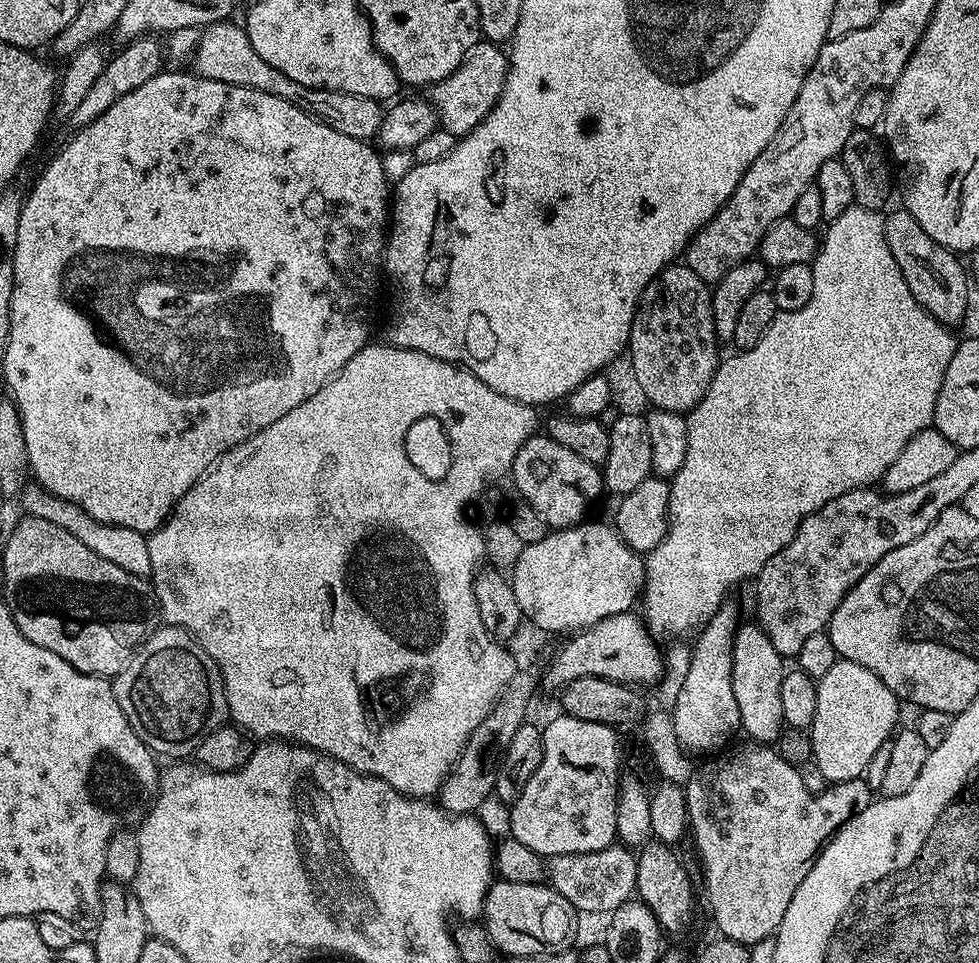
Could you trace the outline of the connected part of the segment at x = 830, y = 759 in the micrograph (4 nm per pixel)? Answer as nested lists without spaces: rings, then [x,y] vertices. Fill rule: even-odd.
[[[837,659],[836,664],[816,680],[816,689],[818,707],[810,729],[814,765],[825,776],[825,781],[859,780],[878,746],[892,739],[897,731],[901,723],[901,701],[878,674],[870,674],[870,670],[858,666],[858,662],[842,659]]]

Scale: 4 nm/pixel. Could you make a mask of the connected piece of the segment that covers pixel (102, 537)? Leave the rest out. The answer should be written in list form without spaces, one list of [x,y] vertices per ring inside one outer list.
[[[39,486],[25,487],[22,493],[23,500],[25,508],[23,511],[27,515],[34,518],[46,518],[46,522],[54,522],[54,526],[62,526],[62,530],[70,530],[70,534],[74,534],[74,538],[78,538],[82,546],[94,550],[98,558],[106,558],[106,562],[114,562],[114,566],[122,566],[122,570],[135,576],[151,577],[150,546],[145,533],[120,528],[117,524],[98,522],[98,518],[90,518],[90,514],[86,514],[86,510],[82,510],[77,504],[68,504]]]

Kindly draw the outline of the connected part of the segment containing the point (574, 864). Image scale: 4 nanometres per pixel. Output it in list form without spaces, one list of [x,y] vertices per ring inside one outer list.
[[[617,842],[611,844],[606,850],[594,850],[590,854],[562,854],[550,856],[546,860],[546,880],[551,887],[556,889],[570,906],[576,908],[577,913],[604,912],[610,914],[618,906],[622,906],[627,900],[633,899],[636,890],[636,856],[633,849],[625,848]]]

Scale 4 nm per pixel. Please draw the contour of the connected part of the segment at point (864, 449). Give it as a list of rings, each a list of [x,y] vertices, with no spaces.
[[[853,206],[847,208],[842,214],[838,214],[838,218],[834,218],[827,225],[828,233],[819,241],[818,251],[815,259],[812,260],[812,273],[814,274],[814,298],[810,298],[810,302],[806,302],[806,306],[802,306],[802,310],[794,310],[793,312],[777,311],[776,316],[770,322],[770,326],[762,334],[762,338],[758,338],[758,342],[754,342],[754,346],[737,351],[737,356],[728,356],[719,361],[716,366],[716,373],[710,382],[710,386],[706,390],[706,394],[702,398],[702,402],[698,402],[691,412],[687,413],[689,438],[687,439],[686,458],[682,462],[682,466],[677,474],[670,480],[670,502],[668,503],[668,533],[664,536],[664,541],[653,552],[647,553],[646,556],[646,579],[642,589],[642,604],[644,600],[643,619],[646,621],[649,632],[656,638],[668,636],[667,638],[684,638],[687,632],[695,633],[704,627],[707,621],[715,614],[722,604],[725,603],[728,591],[735,584],[740,584],[743,580],[751,581],[760,575],[762,566],[766,566],[766,562],[770,562],[770,558],[774,558],[774,554],[778,554],[778,550],[782,550],[791,542],[795,536],[798,526],[809,516],[817,512],[822,506],[826,506],[826,502],[830,502],[834,498],[838,498],[838,494],[846,494],[855,488],[872,486],[877,483],[878,478],[883,477],[884,471],[888,469],[894,462],[894,458],[898,458],[898,454],[902,454],[902,446],[906,446],[906,442],[910,442],[910,438],[914,438],[914,434],[918,434],[922,429],[929,427],[934,421],[934,410],[938,402],[938,390],[942,390],[942,378],[946,378],[946,366],[950,366],[950,358],[954,358],[954,350],[956,349],[957,337],[952,337],[947,327],[939,324],[933,316],[914,298],[914,294],[910,294],[910,286],[906,286],[906,278],[902,278],[902,270],[898,270],[898,262],[894,262],[894,254],[890,254],[890,246],[886,246],[886,238],[884,237],[884,216],[879,211],[870,208],[861,208]]]

